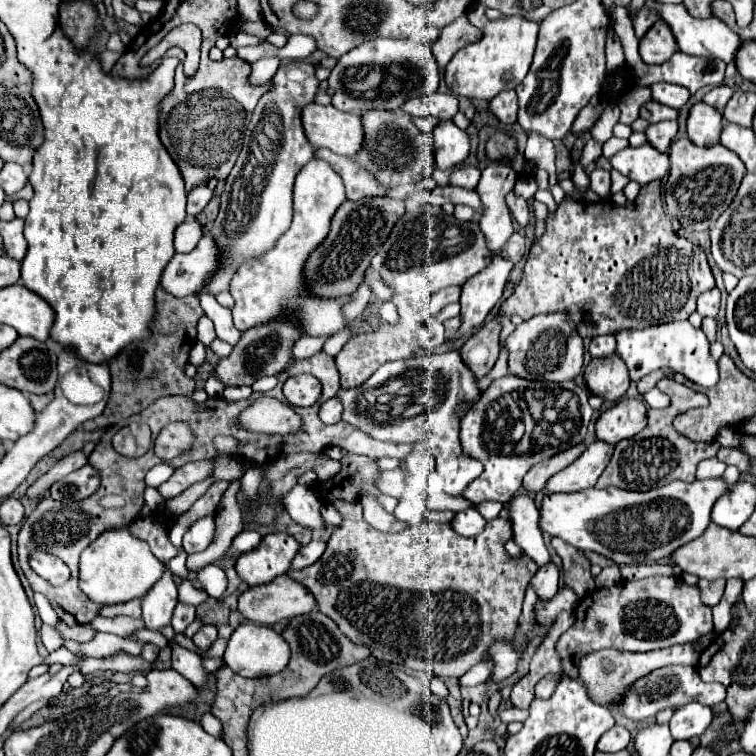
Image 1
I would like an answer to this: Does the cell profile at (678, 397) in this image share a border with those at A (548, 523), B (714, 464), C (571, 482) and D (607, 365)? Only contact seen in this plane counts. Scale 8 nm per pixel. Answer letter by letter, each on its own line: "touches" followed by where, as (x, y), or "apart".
A: touches (645, 490)
B: touches (698, 465)
C: touches (606, 466)
D: apart

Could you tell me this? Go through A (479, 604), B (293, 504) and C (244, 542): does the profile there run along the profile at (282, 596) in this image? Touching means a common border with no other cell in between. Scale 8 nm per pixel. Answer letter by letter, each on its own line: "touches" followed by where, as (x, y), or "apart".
A: touches (305, 587)
B: apart
C: apart

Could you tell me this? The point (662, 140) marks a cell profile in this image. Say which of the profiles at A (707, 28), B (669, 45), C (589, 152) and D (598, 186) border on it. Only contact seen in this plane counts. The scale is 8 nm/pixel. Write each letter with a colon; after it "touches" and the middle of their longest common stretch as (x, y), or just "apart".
A: apart
B: apart
C: apart
D: apart

